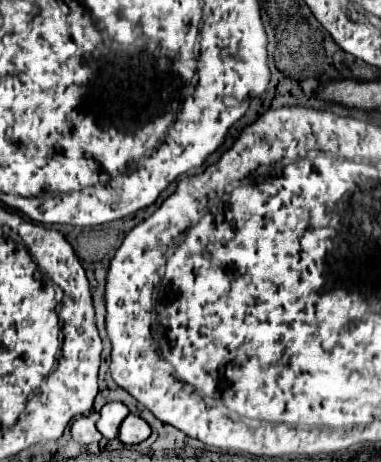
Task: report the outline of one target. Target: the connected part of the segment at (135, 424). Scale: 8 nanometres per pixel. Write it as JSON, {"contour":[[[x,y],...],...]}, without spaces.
{"contour":[[[128,415],[120,425],[118,439],[124,445],[136,445],[136,443],[144,441],[148,435],[150,435],[150,425],[144,419],[140,419],[138,415]]]}

